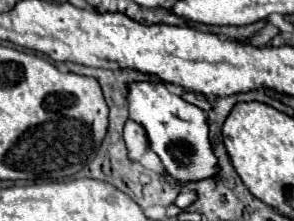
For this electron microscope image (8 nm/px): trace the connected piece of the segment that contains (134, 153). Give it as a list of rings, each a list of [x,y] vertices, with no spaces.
[[[127,121],[125,123],[125,131],[123,131],[123,139],[127,143],[127,149],[129,149],[129,157],[133,161],[139,161],[141,155],[145,153],[145,149],[149,147],[149,141],[147,141],[147,133],[143,129],[143,125],[139,125],[137,121]]]

